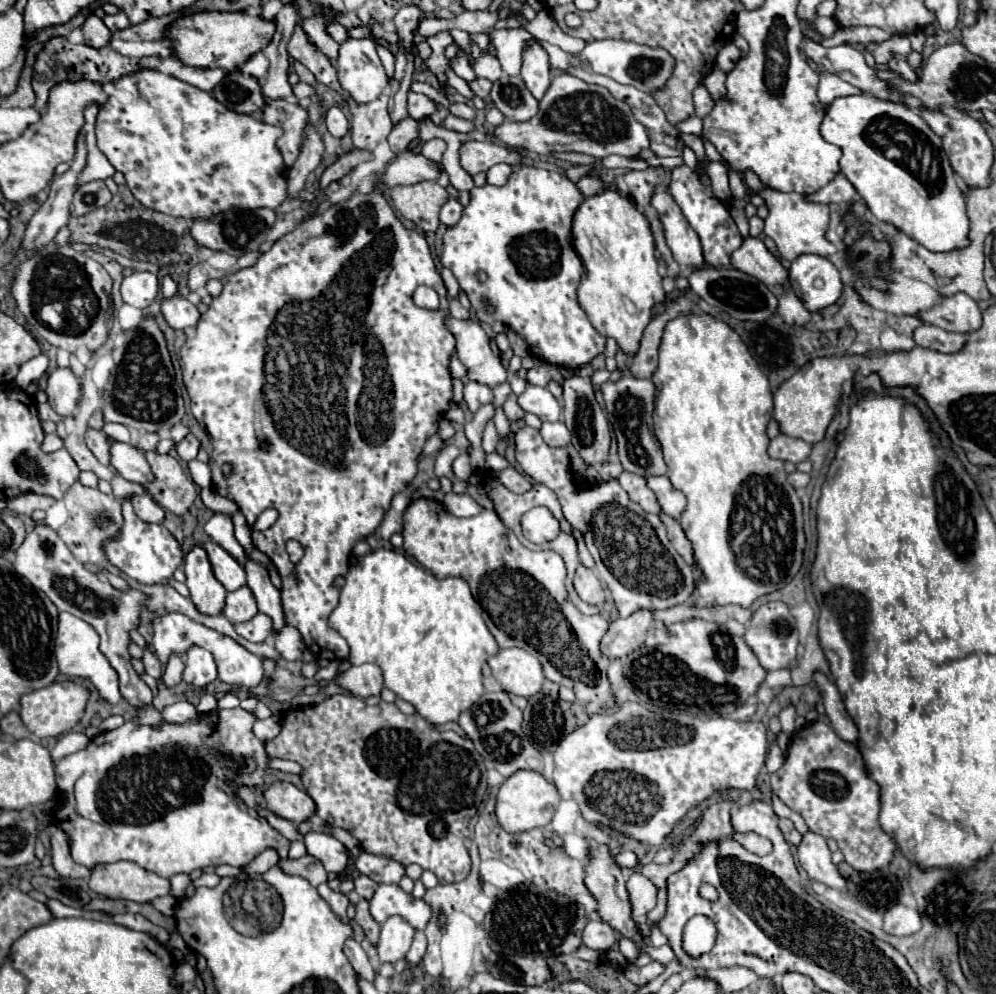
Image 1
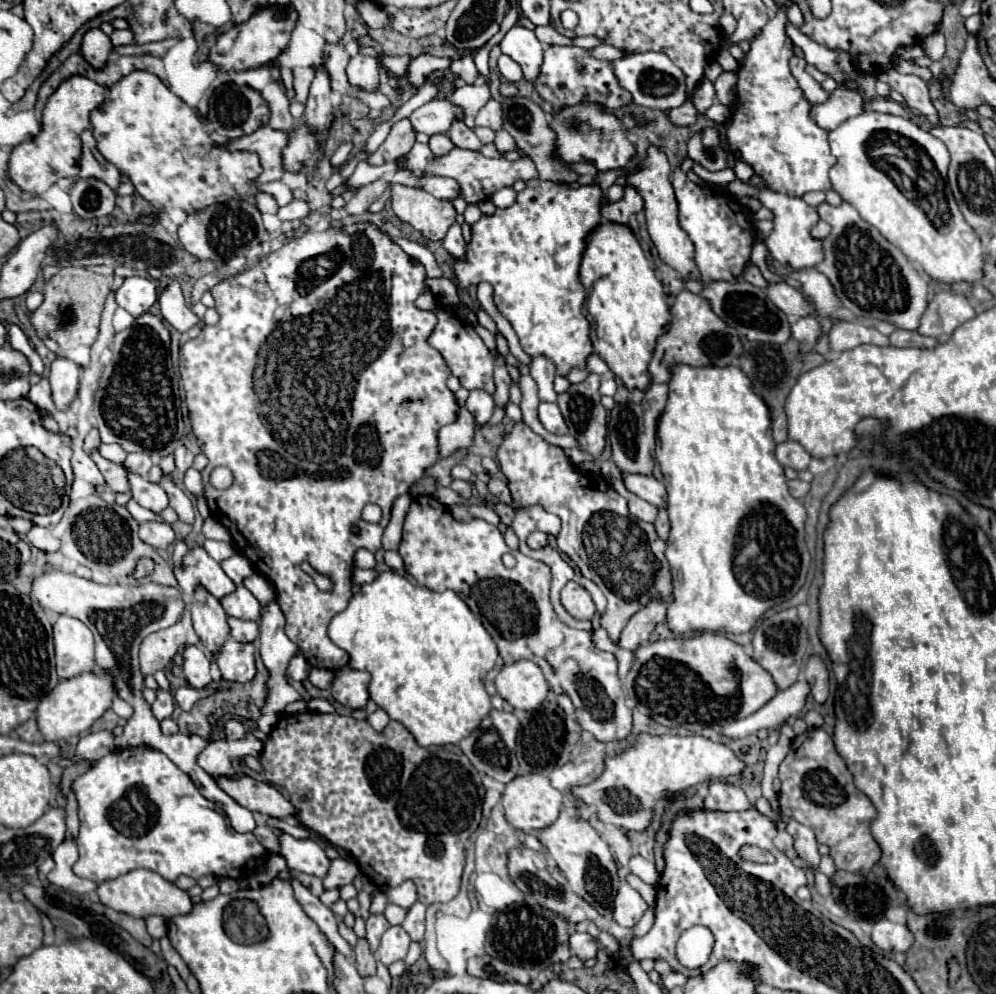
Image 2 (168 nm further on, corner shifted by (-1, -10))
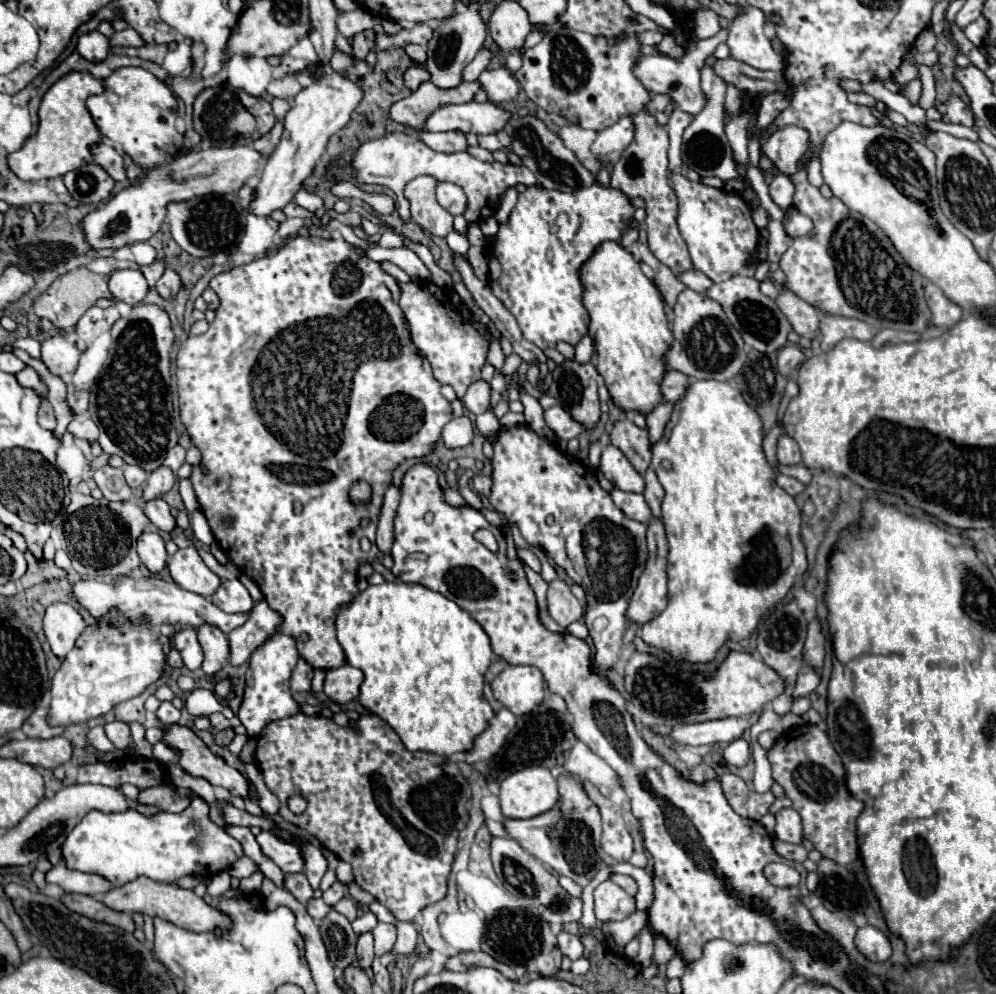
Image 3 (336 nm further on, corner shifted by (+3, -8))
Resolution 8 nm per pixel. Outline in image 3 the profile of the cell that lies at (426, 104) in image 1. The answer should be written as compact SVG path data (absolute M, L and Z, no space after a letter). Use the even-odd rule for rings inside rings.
M465 102L437 108L425 122L431 132L461 130L463 134L497 134L505 128L511 114L493 102Z

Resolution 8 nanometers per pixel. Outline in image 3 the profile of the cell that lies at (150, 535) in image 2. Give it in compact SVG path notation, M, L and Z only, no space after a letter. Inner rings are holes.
M157 532L141 534L141 538L137 542L137 554L151 574L159 574L167 566L165 544Z

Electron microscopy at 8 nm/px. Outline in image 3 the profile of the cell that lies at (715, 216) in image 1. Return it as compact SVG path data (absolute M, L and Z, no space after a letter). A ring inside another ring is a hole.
M679 172L671 174L673 190L679 198L679 230L687 242L693 266L707 274L713 282L729 280L743 272L751 262L759 244L759 230L751 218L751 206L737 194L691 182Z

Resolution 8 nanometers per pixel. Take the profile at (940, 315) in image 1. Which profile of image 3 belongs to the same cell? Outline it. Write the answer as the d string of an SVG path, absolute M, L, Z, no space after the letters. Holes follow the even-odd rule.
M931 282L925 286L925 300L927 300L927 306L929 306L931 314L933 314L931 324L937 326L937 328L949 328L949 326L953 326L961 318L961 314L963 314L963 310L957 304L953 304L941 292L941 288L937 288Z

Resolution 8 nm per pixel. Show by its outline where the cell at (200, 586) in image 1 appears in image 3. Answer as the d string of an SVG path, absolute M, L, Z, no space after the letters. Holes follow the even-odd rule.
M203 624L201 628L197 628L197 632L199 632L199 644L205 652L201 670L207 676L215 676L229 658L229 640L219 628L213 628L209 624Z

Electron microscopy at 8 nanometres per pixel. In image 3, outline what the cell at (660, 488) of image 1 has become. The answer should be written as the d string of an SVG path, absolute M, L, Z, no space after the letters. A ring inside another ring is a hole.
M611 444L603 450L599 468L603 476L619 490L625 490L625 492L643 492L645 490L643 476L637 474L635 468L629 464L629 460L623 456L623 452Z

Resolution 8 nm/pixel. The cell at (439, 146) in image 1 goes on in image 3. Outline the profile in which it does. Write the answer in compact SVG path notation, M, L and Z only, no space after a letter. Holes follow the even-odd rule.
M423 130L421 132L421 140L429 148L433 148L437 152L463 152L463 150L467 150L465 134L457 132L457 130L451 130L451 132L429 132L429 130Z

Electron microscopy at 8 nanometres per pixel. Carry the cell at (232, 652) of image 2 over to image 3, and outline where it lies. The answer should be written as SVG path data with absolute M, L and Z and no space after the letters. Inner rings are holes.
M261 600L261 604L257 604L251 614L249 620L235 628L229 634L229 646L231 646L231 664L233 666L241 666L243 662L247 662L251 658L251 654L269 638L273 636L279 626L281 626L283 618L279 612L271 610L265 600Z

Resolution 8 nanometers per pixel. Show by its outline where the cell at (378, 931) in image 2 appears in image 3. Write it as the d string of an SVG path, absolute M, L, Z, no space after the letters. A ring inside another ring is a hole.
M371 932L367 934L361 934L359 940L357 940L357 958L359 958L359 966L363 970L369 970L371 968L371 962L373 962L373 936Z

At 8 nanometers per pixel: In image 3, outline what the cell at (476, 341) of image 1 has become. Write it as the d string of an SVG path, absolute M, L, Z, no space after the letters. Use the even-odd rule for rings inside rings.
M399 282L399 288L399 308L409 324L413 344L419 348L421 356L429 360L435 380L453 386L457 398L463 398L467 386L481 378L481 368L487 360L489 342L479 334L479 330L475 330L469 322L463 322L461 316L447 306L449 296L433 282Z

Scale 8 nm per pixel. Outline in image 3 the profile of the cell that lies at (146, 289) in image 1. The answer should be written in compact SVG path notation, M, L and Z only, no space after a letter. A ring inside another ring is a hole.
M115 270L109 276L109 292L113 298L127 302L129 306L137 306L149 292L147 280L141 270Z

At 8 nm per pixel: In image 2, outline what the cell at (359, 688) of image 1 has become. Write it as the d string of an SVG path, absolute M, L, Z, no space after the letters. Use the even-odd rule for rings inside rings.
M345 666L345 668L337 670L337 678L333 680L331 694L339 704L343 704L351 710L365 708L365 704L369 700L369 682L371 682L369 672L351 670Z

